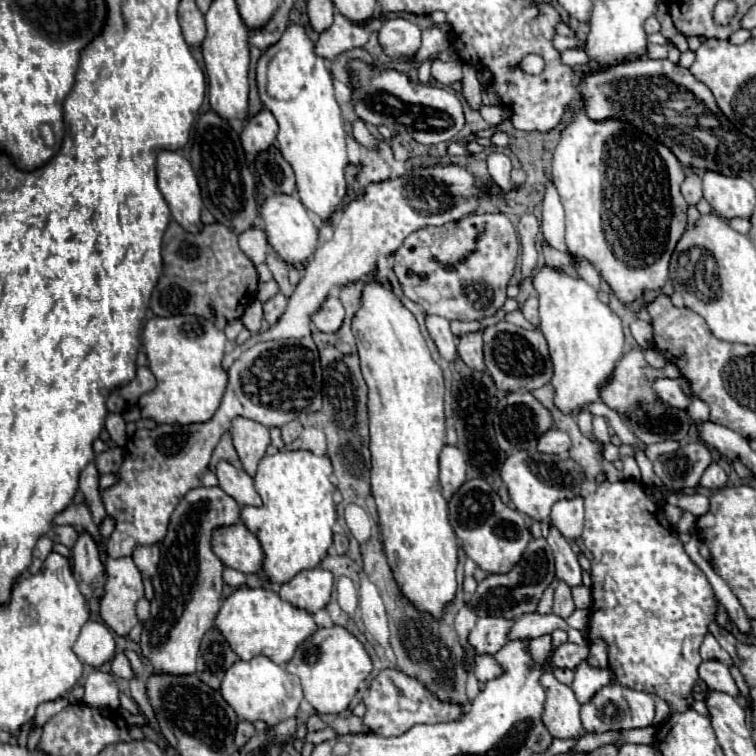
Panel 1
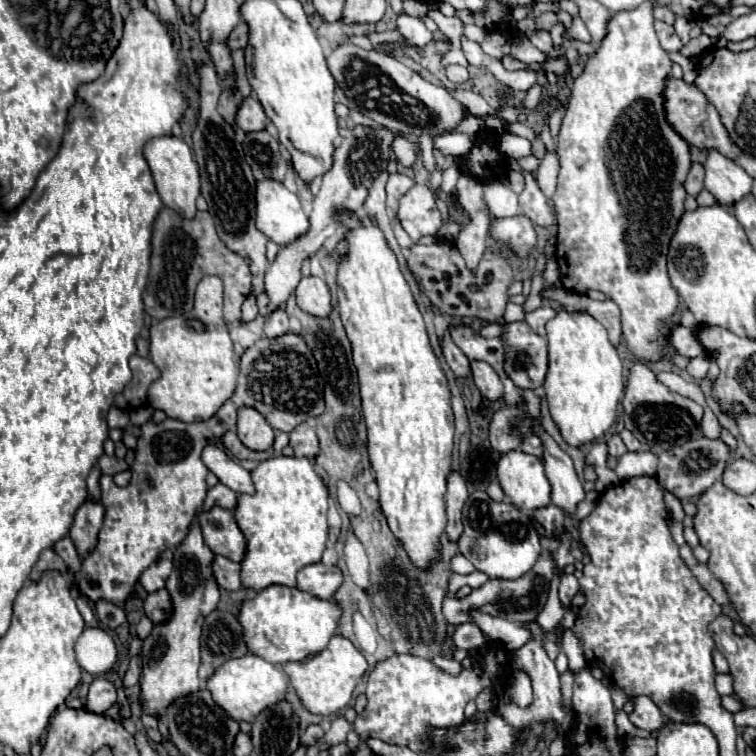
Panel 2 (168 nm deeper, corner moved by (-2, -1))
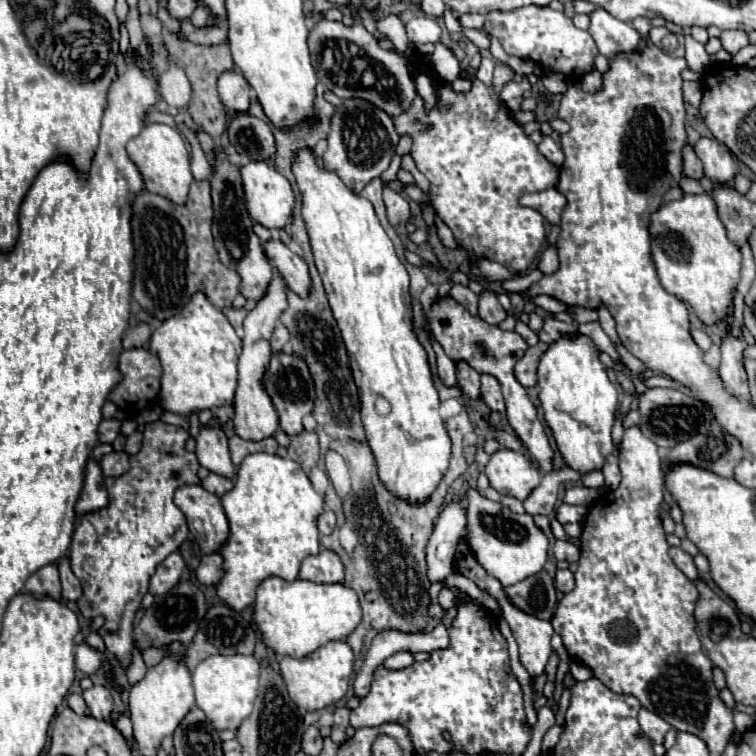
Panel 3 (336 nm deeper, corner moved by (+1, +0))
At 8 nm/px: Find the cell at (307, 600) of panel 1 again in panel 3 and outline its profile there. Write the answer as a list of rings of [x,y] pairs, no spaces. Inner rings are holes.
[[[322,550],[302,562],[300,578],[318,584],[336,584],[344,580],[344,566],[332,550]]]

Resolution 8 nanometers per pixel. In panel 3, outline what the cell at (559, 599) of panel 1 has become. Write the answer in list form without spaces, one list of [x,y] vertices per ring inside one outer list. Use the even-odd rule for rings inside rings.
[[[558,570],[554,584],[556,584],[556,590],[560,590],[562,594],[568,594],[574,590],[574,574],[570,570]]]

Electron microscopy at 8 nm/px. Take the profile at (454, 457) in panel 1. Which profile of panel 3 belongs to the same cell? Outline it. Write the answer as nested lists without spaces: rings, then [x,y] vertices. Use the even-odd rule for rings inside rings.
[[[452,500],[444,506],[434,526],[434,534],[426,548],[426,562],[428,562],[428,578],[432,582],[444,580],[452,574],[454,554],[458,550],[460,538],[466,530],[466,510],[462,502]]]

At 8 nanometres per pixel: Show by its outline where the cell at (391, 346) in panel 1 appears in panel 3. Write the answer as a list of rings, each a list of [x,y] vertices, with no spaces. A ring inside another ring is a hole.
[[[310,150],[298,152],[292,170],[302,192],[302,216],[310,234],[316,268],[322,276],[330,308],[348,350],[352,376],[358,386],[362,424],[366,430],[368,446],[378,464],[378,478],[384,488],[398,500],[406,500],[408,504],[426,504],[448,470],[450,436],[438,412],[440,400],[438,390],[434,388],[428,354],[414,334],[408,272],[398,260],[392,240],[380,226],[380,220],[376,218],[374,208],[366,198],[350,192],[336,174],[320,168]],[[378,398],[384,398],[390,404],[390,410],[386,414],[380,414],[376,410]]]

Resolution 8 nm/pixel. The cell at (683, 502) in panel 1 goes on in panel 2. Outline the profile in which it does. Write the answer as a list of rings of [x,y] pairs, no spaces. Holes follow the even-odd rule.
[[[709,437],[691,439],[689,443],[671,447],[669,451],[663,451],[659,455],[657,479],[661,481],[665,491],[673,493],[677,499],[685,499],[683,509],[689,517],[693,517],[697,507],[695,507],[695,501],[689,497],[699,497],[705,489],[709,489],[715,481],[719,481],[731,457],[733,457],[733,451],[721,439],[709,439]]]

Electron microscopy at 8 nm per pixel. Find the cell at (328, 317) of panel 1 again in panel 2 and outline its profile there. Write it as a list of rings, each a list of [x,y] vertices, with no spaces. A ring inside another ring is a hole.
[[[301,277],[301,283],[295,289],[297,305],[315,317],[329,317],[331,295],[321,277]]]

